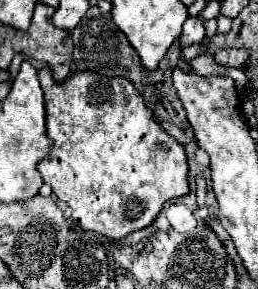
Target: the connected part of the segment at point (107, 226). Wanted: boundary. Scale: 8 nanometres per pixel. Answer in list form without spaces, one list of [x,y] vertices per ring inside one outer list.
[[[47,66],[39,70],[39,82],[45,94],[47,136],[55,140],[55,148],[37,168],[43,182],[53,188],[53,194],[71,206],[71,218],[79,228],[117,240],[149,226],[165,202],[189,194],[185,148],[153,120],[153,112],[143,104],[141,94],[131,82],[105,78],[95,72],[75,72],[65,82],[57,84]]]

